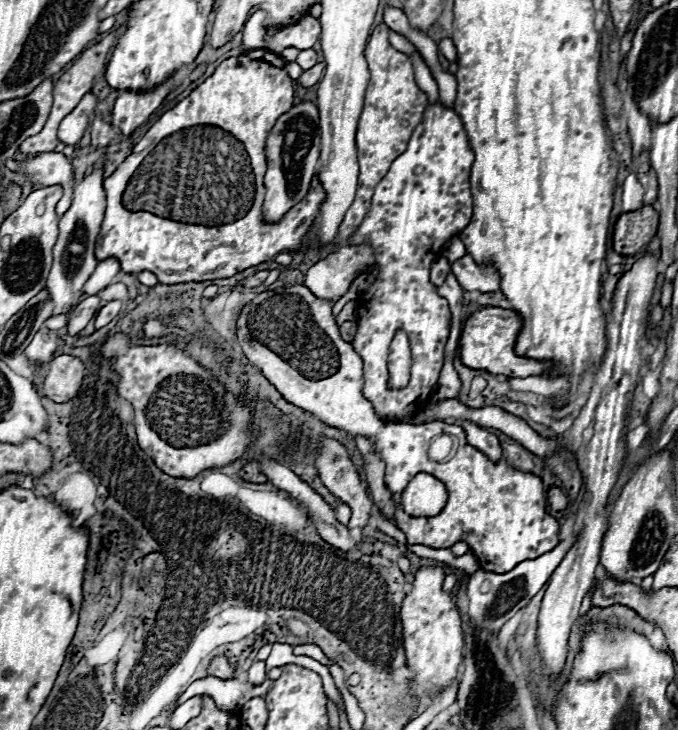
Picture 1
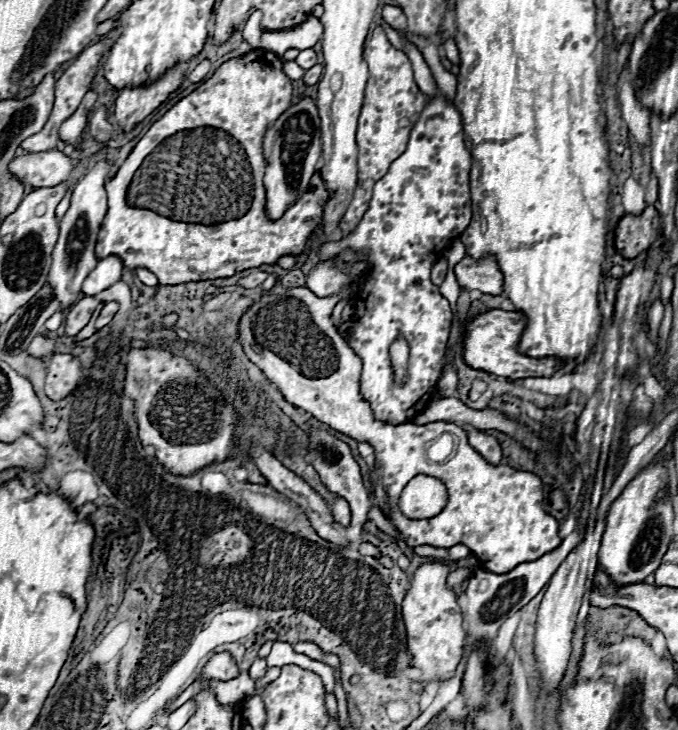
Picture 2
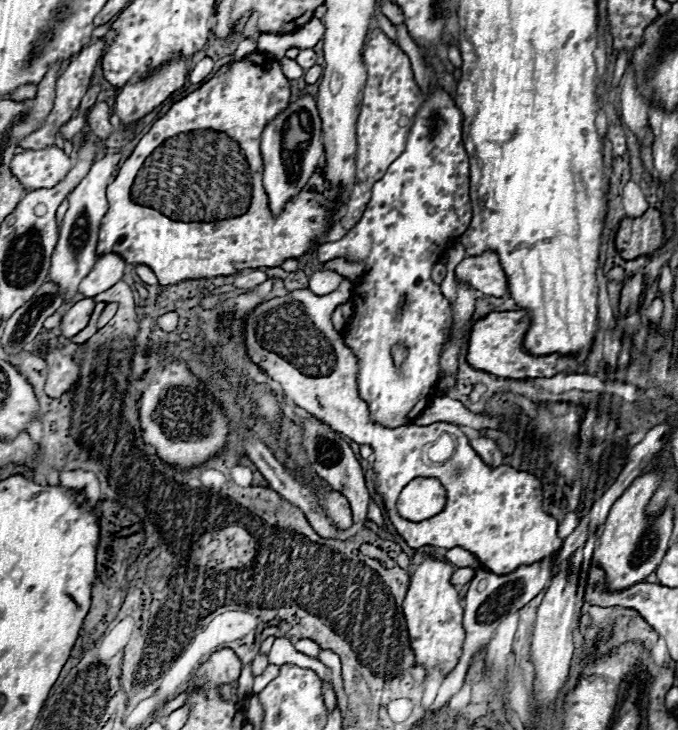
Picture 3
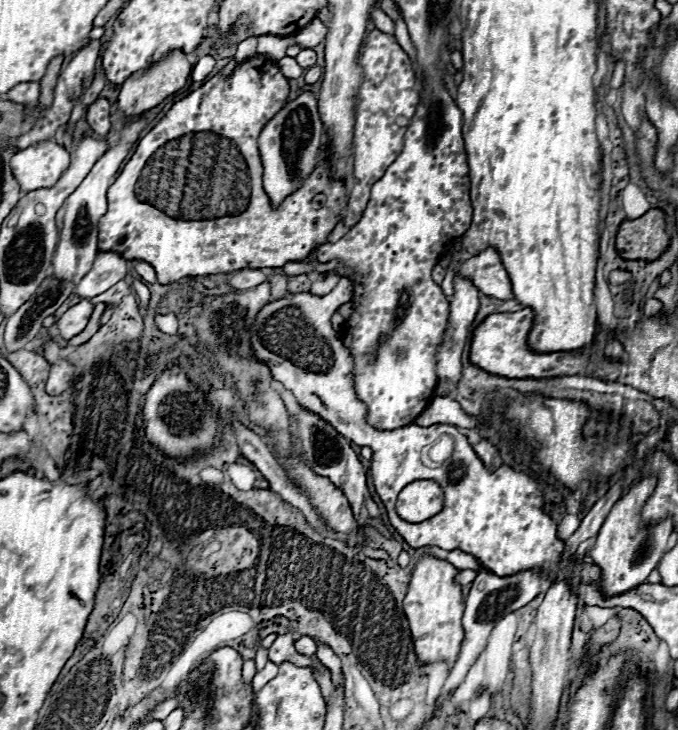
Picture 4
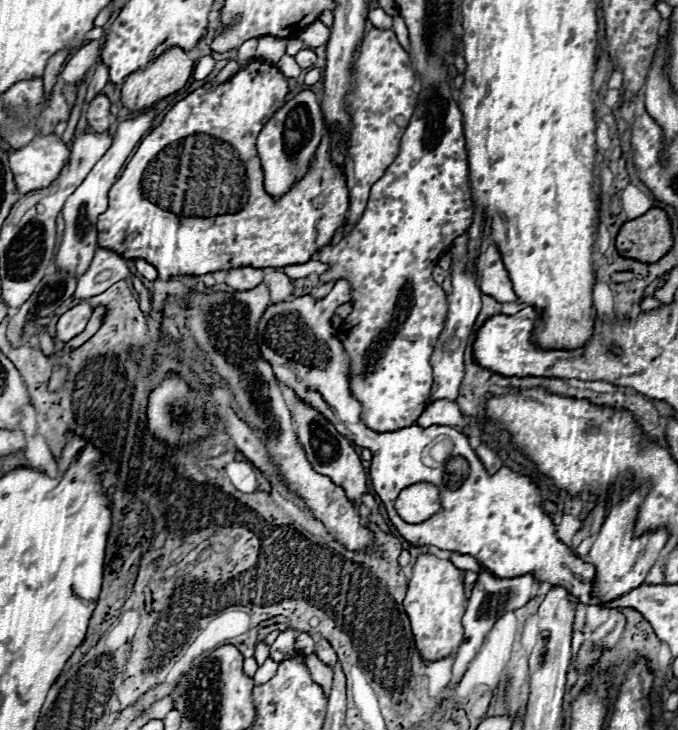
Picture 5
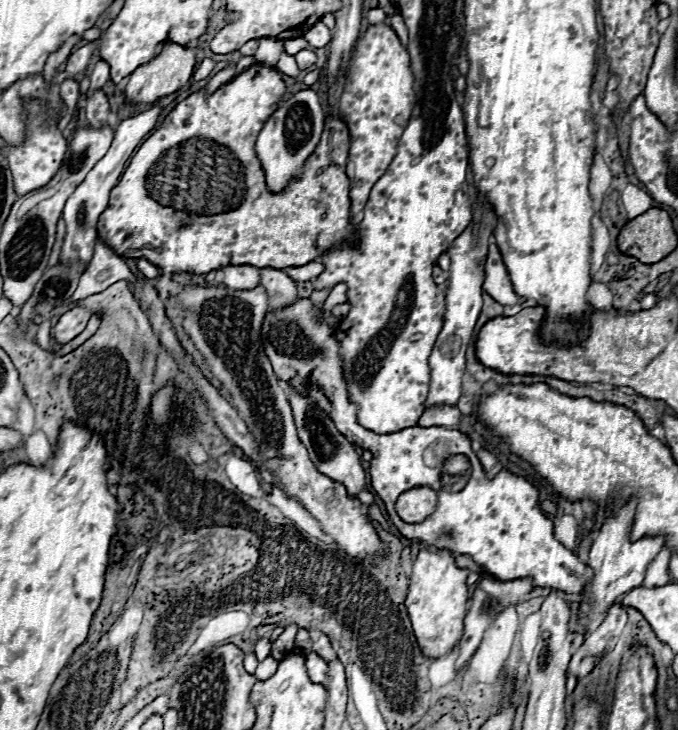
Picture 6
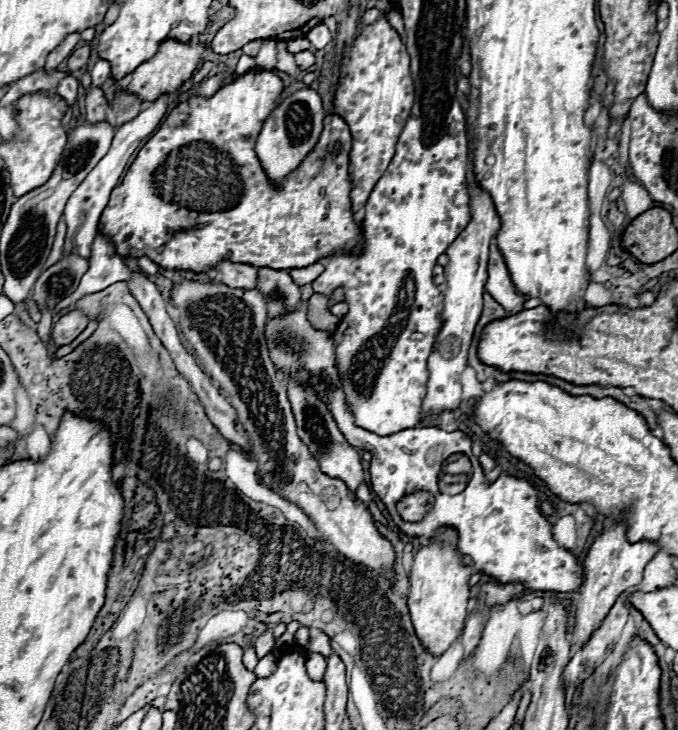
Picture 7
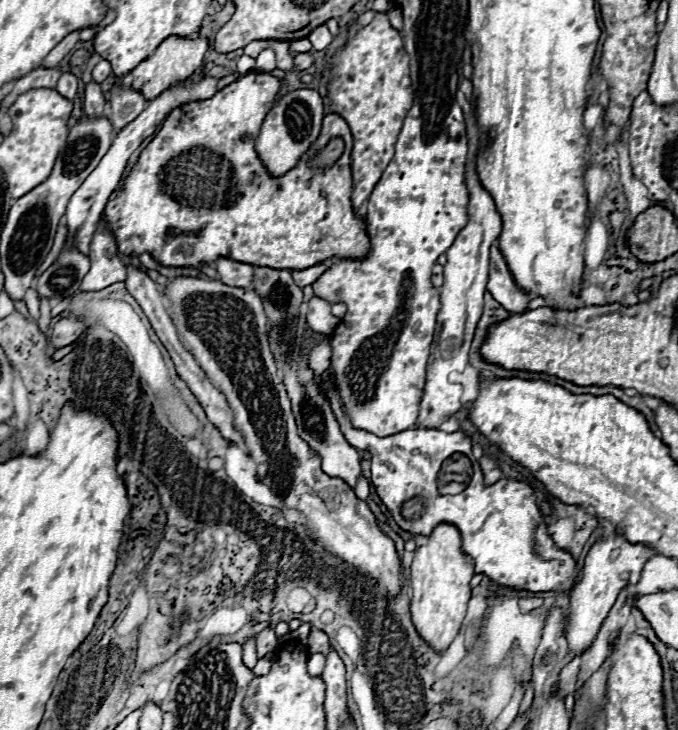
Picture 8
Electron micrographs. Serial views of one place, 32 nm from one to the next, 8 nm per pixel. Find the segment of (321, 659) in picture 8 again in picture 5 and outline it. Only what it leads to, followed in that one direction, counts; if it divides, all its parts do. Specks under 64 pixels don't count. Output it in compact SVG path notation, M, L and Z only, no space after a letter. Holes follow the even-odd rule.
M315 653L307 656L306 666L312 676L312 680L314 680L317 684L320 684L324 694L329 696L333 679L331 668L318 659Z

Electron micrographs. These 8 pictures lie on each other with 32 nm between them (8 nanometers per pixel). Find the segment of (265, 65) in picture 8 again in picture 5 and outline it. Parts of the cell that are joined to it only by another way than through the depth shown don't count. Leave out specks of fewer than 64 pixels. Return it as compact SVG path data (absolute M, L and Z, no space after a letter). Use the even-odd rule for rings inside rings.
M260 36L260 44L256 50L256 58L268 60L270 64L276 64L284 52L286 52L288 38L276 38L276 36Z

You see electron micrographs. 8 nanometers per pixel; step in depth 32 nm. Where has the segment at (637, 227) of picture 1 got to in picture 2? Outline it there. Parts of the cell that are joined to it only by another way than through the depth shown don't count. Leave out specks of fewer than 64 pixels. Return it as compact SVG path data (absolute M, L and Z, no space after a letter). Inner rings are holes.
M646 206L642 214L624 214L616 226L614 246L624 258L646 252L660 238L660 216L654 206Z

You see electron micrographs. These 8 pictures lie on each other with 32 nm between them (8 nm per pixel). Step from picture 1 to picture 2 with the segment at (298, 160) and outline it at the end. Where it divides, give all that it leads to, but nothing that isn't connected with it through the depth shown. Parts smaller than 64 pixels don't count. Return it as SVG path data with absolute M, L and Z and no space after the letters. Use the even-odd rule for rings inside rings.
M304 98L280 114L264 136L264 156L268 164L264 176L266 214L270 220L278 220L308 190L308 182L320 160L320 118L314 100Z

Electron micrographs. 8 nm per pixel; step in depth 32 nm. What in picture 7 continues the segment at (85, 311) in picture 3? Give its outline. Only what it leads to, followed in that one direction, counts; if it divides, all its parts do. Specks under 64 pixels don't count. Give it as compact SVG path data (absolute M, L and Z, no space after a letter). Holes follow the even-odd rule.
M72 310L64 314L54 326L52 326L52 342L56 346L70 344L88 324L88 316L82 310Z

